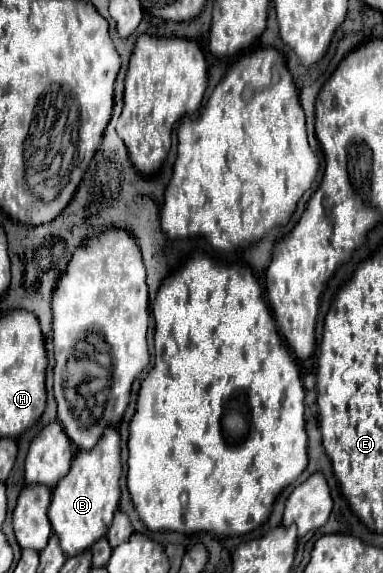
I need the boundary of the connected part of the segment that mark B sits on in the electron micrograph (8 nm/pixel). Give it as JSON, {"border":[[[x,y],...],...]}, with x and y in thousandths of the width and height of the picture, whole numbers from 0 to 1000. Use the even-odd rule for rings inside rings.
{"border":[[[274,749],[264,770],[238,787],[196,791],[191,818],[180,818],[180,825],[149,843],[149,853],[138,853],[128,909],[175,972],[227,962],[258,937],[274,937],[295,895],[311,885],[316,867],[311,832],[316,832],[311,756],[300,749]]]}

